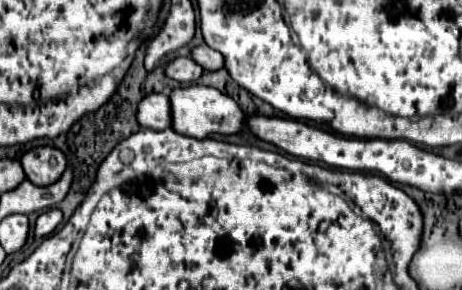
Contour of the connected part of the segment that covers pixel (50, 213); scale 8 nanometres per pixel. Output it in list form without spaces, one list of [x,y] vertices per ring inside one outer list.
[[[56,208],[46,210],[46,212],[42,212],[42,214],[38,216],[36,226],[34,226],[34,234],[36,234],[38,238],[44,238],[44,236],[52,234],[60,222],[62,222],[62,212],[60,212],[60,210],[56,210]]]

